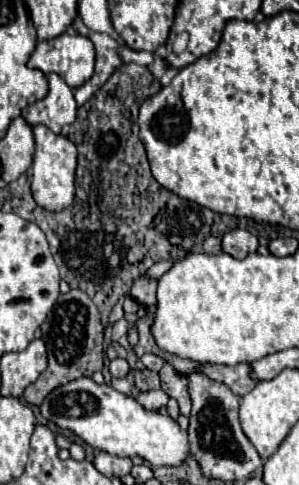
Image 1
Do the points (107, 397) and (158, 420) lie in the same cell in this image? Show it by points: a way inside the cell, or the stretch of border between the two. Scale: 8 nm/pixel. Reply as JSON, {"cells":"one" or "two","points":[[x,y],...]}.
{"cells":"one","points":[[130,408]]}

